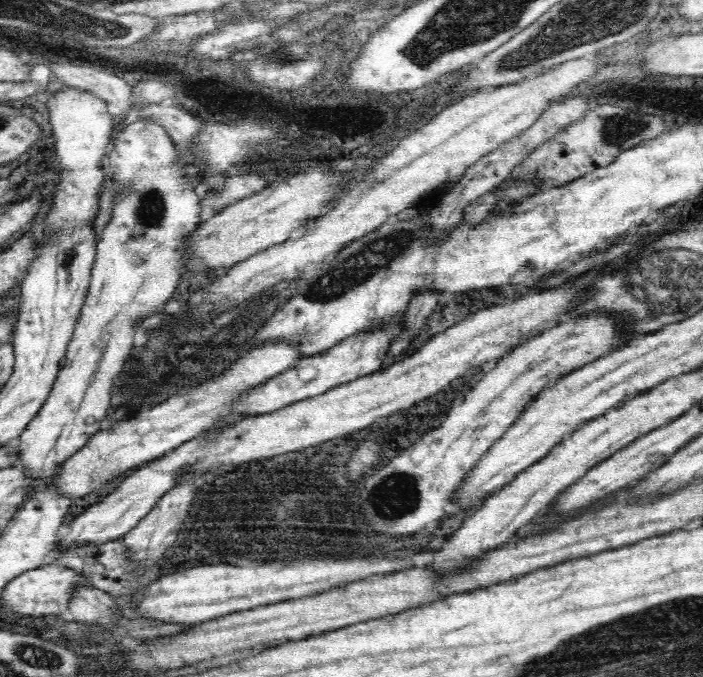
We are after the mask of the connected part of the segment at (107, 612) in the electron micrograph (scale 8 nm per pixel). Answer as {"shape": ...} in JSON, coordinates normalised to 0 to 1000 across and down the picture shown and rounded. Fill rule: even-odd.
{"shape":[[[127,861],[105,866],[97,886],[97,898],[111,919],[148,925],[159,925],[168,919],[165,883]]]}

